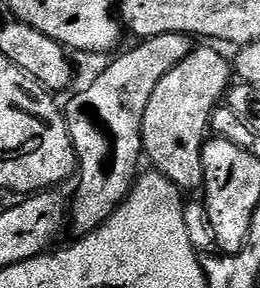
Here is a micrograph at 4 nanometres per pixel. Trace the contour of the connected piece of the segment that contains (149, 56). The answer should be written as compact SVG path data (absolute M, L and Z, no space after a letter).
M184 34L147 36L135 44L138 45L128 49L127 52L119 51L113 57L115 60L87 88L80 89L67 104L64 104L66 129L70 140L74 143L74 155L78 163L76 168L78 189L74 192L74 201L68 204L68 228L71 228L75 232L73 235L78 238L88 235L89 232L95 232L129 194L140 172L138 159L141 161L144 156L140 110L145 108L150 91L156 86L156 82L160 82L160 78L164 78L164 74L168 74L168 70L175 68L181 60L188 58L188 54L192 51L191 37Z

